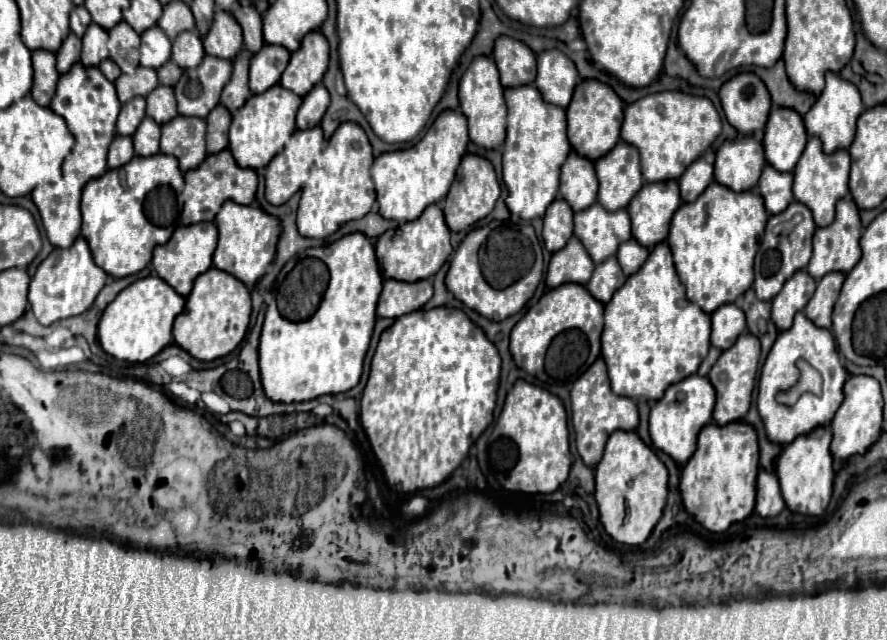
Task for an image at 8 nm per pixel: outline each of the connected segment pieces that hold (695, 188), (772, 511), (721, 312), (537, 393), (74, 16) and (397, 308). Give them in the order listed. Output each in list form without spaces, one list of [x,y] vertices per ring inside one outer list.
[[[699,158],[685,170],[685,174],[677,182],[681,188],[681,200],[695,202],[697,196],[713,182],[713,166],[705,162],[705,158]]]
[[[761,470],[757,478],[757,504],[755,510],[763,518],[773,518],[785,508],[781,498],[781,490],[777,486],[777,476],[771,472]]]
[[[725,304],[711,314],[711,346],[727,350],[745,332],[745,314],[735,304]]]
[[[525,380],[515,382],[505,398],[499,420],[493,426],[489,446],[499,438],[509,438],[517,446],[515,466],[509,472],[495,470],[503,488],[527,494],[551,494],[567,480],[571,468],[567,414],[561,400],[545,388],[533,386]]]
[[[75,6],[71,10],[71,32],[81,38],[89,24],[91,24],[91,14],[87,12],[87,8],[85,6]]]
[[[385,280],[377,304],[377,316],[399,318],[403,314],[421,310],[423,304],[431,300],[431,296],[433,296],[433,286],[429,280],[421,280],[421,282]]]

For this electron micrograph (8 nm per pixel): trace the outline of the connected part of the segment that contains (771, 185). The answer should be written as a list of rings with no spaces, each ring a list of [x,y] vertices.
[[[765,166],[761,180],[759,180],[759,194],[765,202],[767,212],[779,214],[781,210],[785,210],[785,206],[789,206],[789,202],[793,202],[793,174],[791,172],[779,172],[773,170],[773,166]]]

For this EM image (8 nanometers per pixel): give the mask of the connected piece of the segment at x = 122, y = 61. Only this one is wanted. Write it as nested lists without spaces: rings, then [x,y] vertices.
[[[119,22],[109,30],[109,58],[121,68],[121,72],[133,74],[139,66],[139,44],[139,34],[127,22]]]

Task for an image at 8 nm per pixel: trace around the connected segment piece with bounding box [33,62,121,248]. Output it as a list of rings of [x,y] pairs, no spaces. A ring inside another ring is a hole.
[[[81,62],[69,70],[69,74],[63,74],[57,82],[57,92],[53,96],[53,102],[49,106],[55,114],[59,114],[71,134],[75,136],[75,146],[71,154],[63,162],[63,182],[51,184],[53,194],[43,200],[33,200],[39,208],[41,222],[45,226],[47,238],[57,248],[69,248],[81,230],[81,190],[89,180],[99,178],[107,172],[107,150],[111,140],[115,138],[115,122],[121,110],[121,102],[117,98],[117,92],[113,90],[113,84],[101,74],[101,70],[85,70]]]

